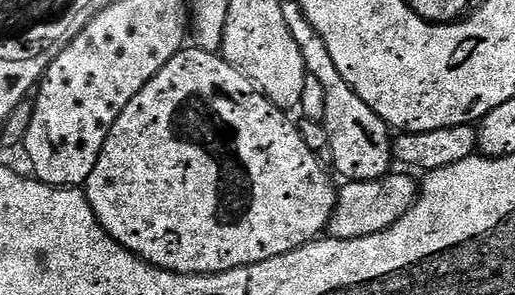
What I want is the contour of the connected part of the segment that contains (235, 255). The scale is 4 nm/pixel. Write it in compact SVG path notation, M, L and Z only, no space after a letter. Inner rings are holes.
M194 46L178 52L139 91L137 98L133 98L133 102L129 102L129 106L121 110L121 118L113 122L113 130L109 130L109 138L105 138L105 146L97 158L97 166L93 166L93 174L89 174L85 185L87 201L89 206L93 206L93 214L97 214L97 222L101 222L104 230L117 243L125 246L125 250L139 256L146 264L186 276L208 276L225 270L237 270L241 266L289 254L312 240L320 239L327 232L327 224L335 209L337 188L336 185L331 185L332 173L305 144L296 121L291 121L287 116L290 115L277 107L272 100L268 100L243 73L238 72L228 60L224 60L222 55Z

